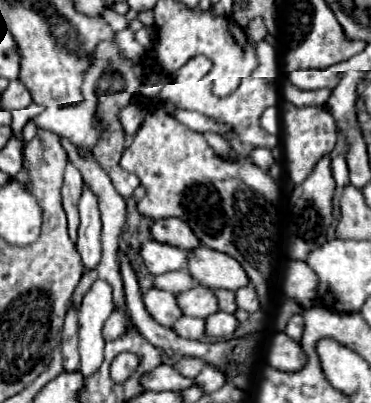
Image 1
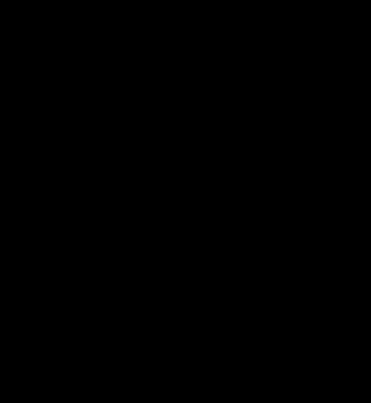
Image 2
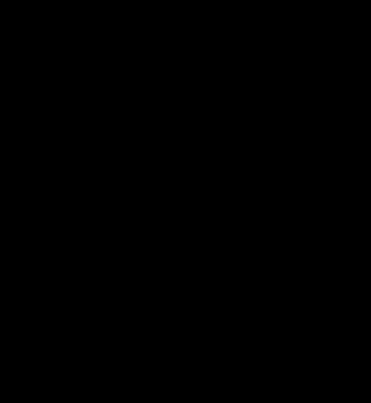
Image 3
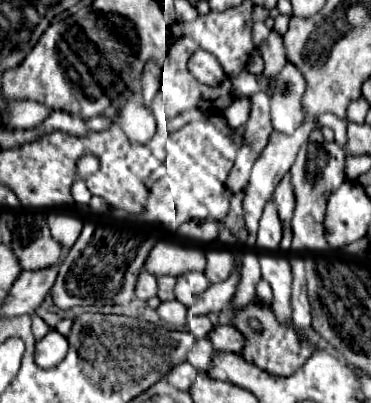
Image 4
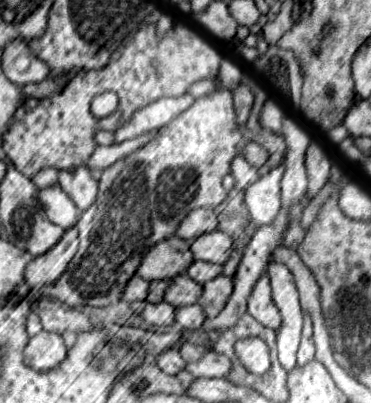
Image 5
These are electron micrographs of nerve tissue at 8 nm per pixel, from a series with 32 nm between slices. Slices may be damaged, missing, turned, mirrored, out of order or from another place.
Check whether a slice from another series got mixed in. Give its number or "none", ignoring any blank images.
none

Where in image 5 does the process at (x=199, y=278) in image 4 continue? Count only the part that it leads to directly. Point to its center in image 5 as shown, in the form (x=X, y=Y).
(x=192, y=319)

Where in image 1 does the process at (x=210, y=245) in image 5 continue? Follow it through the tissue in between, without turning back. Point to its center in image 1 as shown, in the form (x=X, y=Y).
(x=158, y=259)

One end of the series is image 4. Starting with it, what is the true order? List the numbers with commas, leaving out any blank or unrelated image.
4, 1, 5

